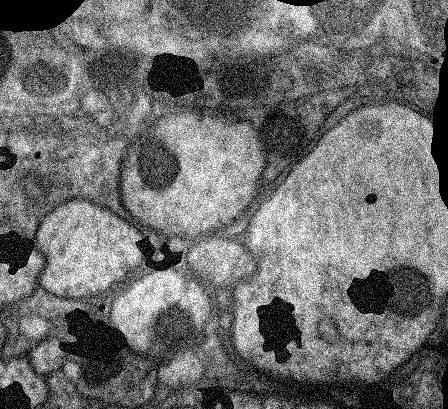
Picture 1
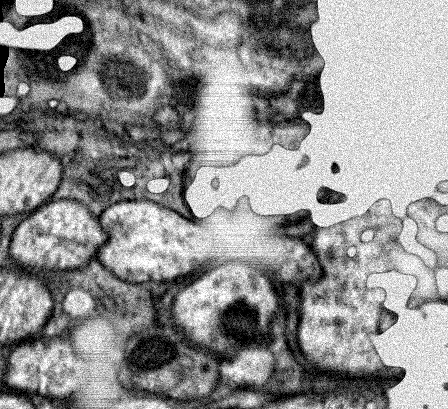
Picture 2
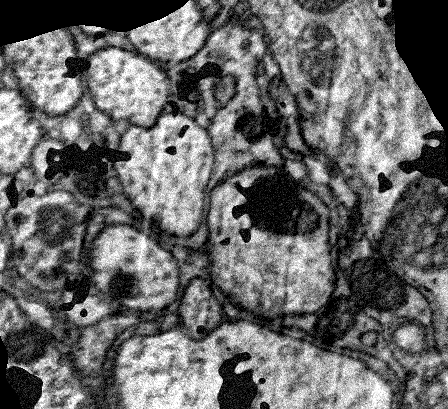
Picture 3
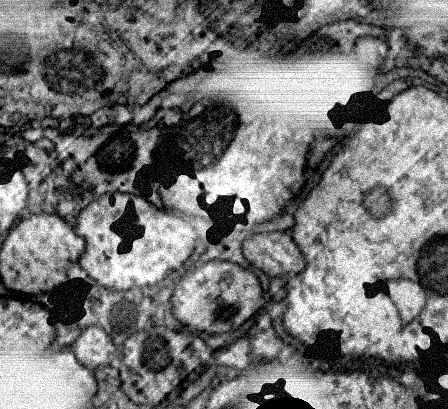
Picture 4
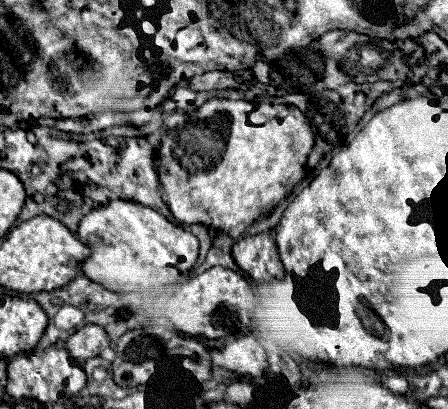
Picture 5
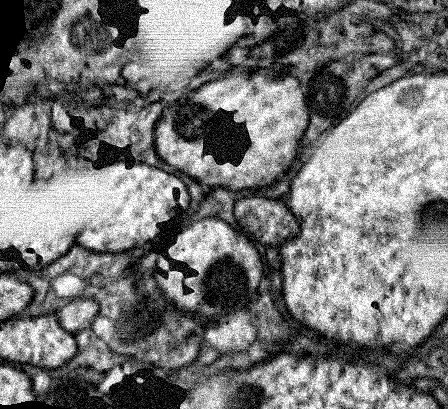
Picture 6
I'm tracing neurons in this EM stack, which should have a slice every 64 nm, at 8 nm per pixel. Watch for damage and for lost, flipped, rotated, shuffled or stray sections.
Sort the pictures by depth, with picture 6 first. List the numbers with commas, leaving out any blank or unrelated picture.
6, 1, 2, 5, 3, 4

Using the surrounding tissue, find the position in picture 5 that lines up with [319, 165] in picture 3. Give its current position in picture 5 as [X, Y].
[174, 93]

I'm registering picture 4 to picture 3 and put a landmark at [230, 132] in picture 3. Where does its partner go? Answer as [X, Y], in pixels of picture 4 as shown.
[117, 174]

